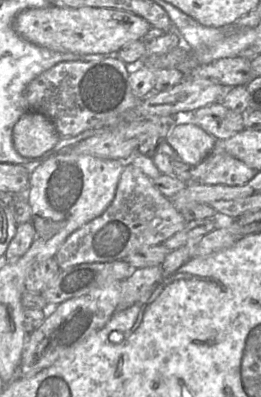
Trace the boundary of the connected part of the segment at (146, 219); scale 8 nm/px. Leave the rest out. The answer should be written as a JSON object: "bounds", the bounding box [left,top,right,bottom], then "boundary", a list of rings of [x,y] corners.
{"bounds":[55,161,187,271],"boundary":[[[127,161],[111,204],[100,216],[71,233],[58,249],[55,259],[61,271],[84,263],[124,260],[138,249],[162,244],[187,224],[170,199],[155,188],[152,180]]]}

